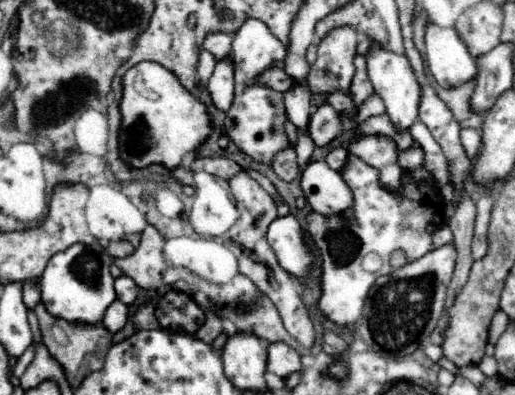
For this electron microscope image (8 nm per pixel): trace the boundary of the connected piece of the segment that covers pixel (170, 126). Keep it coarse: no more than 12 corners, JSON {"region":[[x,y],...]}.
{"region":[[159,62],[121,84],[119,156],[175,170],[213,134]]}

